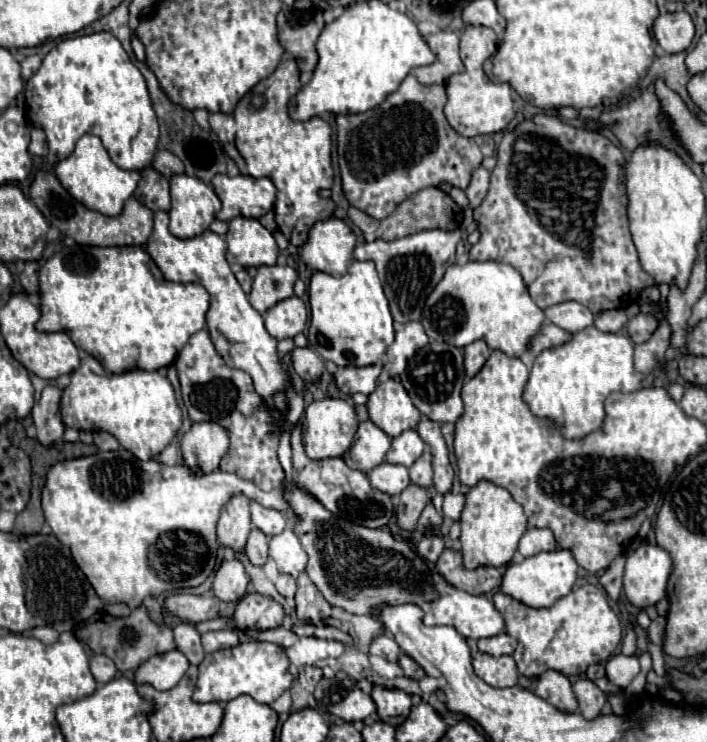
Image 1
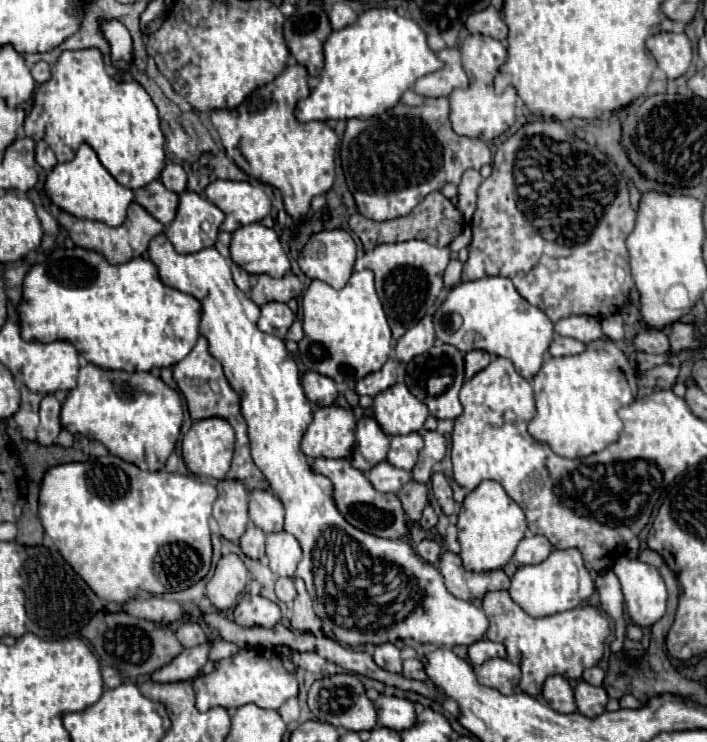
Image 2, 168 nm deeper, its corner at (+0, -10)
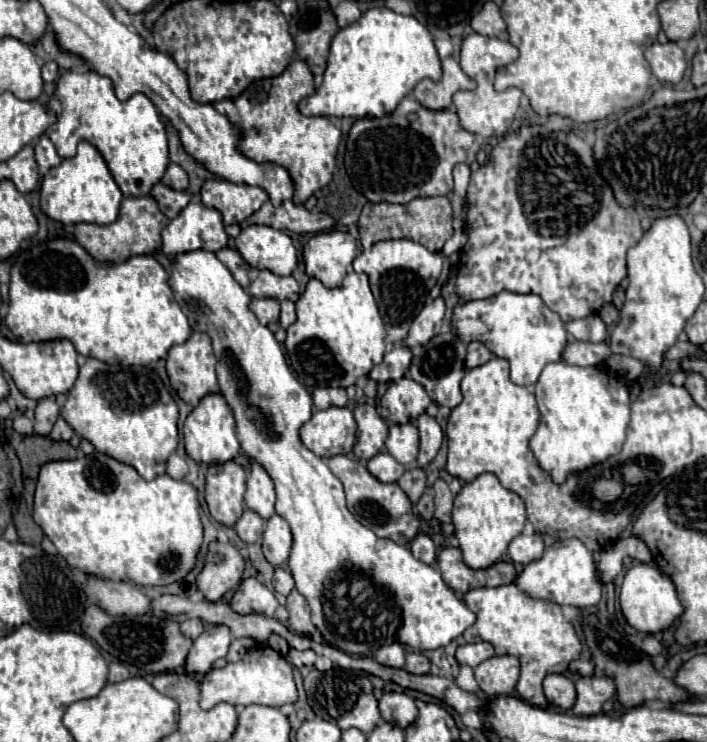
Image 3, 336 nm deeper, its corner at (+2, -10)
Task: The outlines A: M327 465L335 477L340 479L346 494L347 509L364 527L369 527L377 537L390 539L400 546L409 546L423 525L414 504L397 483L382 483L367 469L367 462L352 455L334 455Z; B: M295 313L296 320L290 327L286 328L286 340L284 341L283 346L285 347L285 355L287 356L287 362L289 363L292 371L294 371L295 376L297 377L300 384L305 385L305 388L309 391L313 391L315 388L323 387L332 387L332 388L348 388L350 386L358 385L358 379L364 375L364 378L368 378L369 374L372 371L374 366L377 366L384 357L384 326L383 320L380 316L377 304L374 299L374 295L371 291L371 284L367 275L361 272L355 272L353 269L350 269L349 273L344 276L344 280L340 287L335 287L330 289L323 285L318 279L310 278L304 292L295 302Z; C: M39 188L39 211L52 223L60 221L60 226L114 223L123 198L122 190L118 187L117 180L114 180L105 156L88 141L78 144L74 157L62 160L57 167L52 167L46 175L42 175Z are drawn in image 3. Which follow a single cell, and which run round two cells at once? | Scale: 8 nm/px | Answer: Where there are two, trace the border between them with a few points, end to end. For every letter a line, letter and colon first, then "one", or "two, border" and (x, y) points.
A: one
B: one
C: one

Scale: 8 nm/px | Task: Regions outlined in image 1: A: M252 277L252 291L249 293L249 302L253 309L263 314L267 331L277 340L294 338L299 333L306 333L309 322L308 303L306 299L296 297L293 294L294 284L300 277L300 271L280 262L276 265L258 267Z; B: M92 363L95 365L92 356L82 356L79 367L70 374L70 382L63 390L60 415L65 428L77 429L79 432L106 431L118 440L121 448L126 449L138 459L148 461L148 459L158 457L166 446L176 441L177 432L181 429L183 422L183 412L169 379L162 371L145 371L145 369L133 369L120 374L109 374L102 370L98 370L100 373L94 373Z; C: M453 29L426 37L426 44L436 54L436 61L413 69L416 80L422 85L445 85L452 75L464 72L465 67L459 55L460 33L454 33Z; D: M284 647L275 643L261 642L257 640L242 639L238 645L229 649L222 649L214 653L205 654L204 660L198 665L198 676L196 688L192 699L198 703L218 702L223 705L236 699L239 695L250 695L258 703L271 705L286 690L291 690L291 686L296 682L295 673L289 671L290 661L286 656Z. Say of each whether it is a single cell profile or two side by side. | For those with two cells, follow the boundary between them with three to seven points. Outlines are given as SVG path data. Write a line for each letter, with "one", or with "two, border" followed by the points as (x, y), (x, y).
A: two, border (293, 294), (278, 300), (263, 314)
B: one
C: one
D: one

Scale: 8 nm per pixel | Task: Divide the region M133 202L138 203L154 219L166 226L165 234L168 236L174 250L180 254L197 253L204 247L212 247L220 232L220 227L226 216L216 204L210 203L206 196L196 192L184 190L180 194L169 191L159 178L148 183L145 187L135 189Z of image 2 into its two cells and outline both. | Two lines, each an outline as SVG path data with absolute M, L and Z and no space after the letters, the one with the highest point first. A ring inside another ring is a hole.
M159 178L148 183L145 187L135 189L133 202L138 203L154 219L164 226L168 226L176 216L178 208L178 194L164 187Z
M184 190L178 194L176 216L165 228L165 234L178 253L197 253L215 244L225 218L206 196Z

